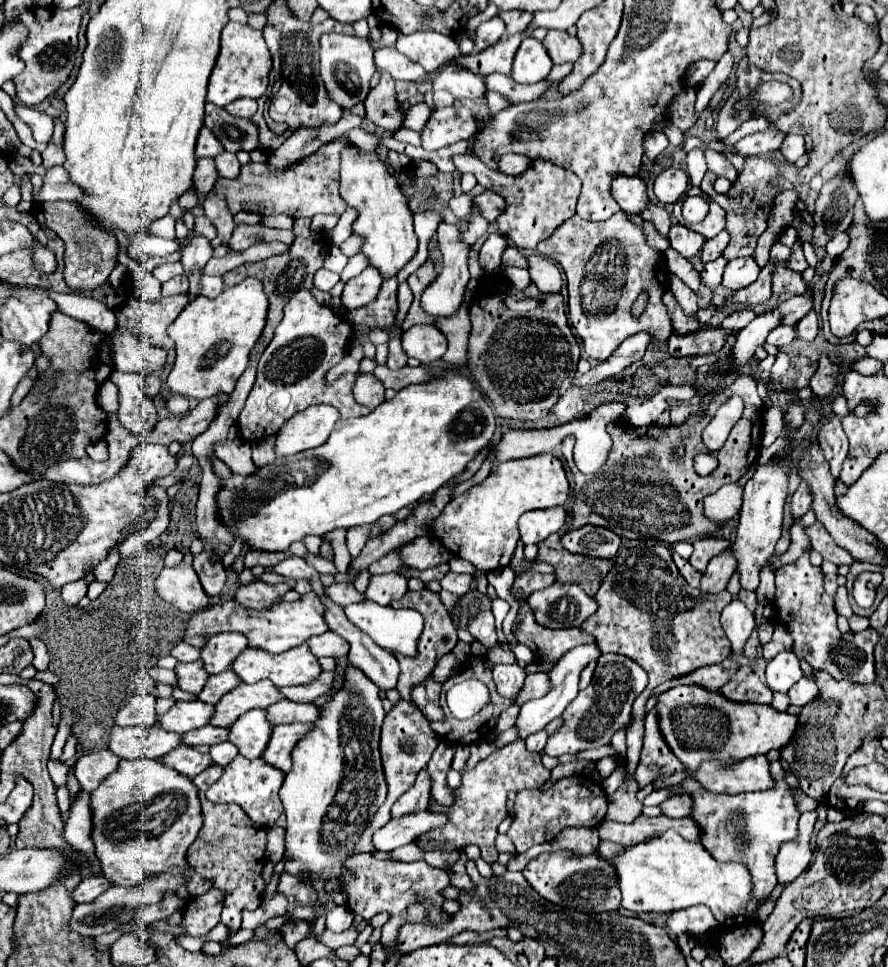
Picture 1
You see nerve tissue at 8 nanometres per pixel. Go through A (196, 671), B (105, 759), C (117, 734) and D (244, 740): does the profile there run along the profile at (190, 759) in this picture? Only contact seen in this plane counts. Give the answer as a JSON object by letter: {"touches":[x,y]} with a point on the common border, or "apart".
{"A":"apart","B":"apart","C":{"touches":[171,751]},"D":"apart"}

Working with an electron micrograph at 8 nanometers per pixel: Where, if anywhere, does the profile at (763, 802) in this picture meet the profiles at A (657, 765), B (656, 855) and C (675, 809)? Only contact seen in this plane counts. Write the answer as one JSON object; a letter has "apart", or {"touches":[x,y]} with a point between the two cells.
{"A":"apart","B":{"touches":[738,861]},"C":{"touches":[692,804]}}

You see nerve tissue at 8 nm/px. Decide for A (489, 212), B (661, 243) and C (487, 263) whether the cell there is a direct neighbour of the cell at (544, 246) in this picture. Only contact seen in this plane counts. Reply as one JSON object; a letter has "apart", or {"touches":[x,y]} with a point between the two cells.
{"A":"apart","B":{"touches":[644,235]},"C":"apart"}

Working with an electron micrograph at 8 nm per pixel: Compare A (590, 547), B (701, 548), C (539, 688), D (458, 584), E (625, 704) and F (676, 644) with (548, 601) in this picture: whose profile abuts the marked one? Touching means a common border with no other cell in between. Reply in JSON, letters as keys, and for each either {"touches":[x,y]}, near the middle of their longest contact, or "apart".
{"A":"apart","B":"apart","C":"apart","D":"apart","E":"apart","F":{"touches":[592,614]}}

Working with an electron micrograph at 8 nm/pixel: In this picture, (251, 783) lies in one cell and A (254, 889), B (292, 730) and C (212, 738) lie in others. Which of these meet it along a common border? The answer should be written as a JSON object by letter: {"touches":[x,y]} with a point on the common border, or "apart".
{"A":{"touches":[231,802]},"B":{"touches":[273,765]},"C":"apart"}

